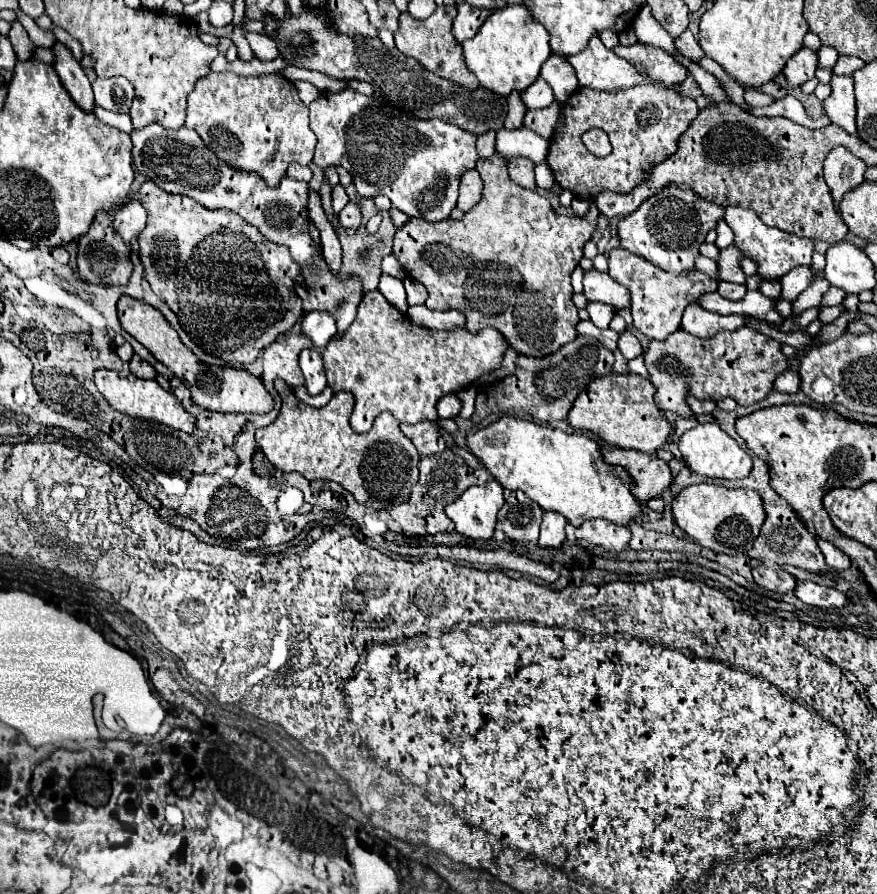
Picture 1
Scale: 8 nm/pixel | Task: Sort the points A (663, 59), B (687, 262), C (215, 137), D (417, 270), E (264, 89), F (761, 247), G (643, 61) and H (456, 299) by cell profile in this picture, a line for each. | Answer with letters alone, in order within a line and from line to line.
A G
B
C E
D H
F

